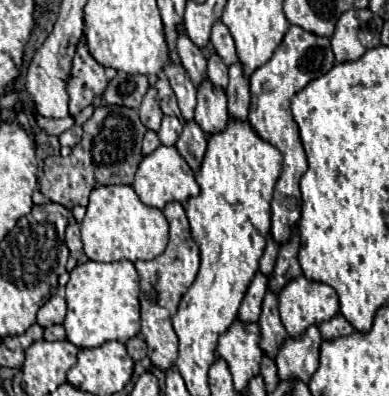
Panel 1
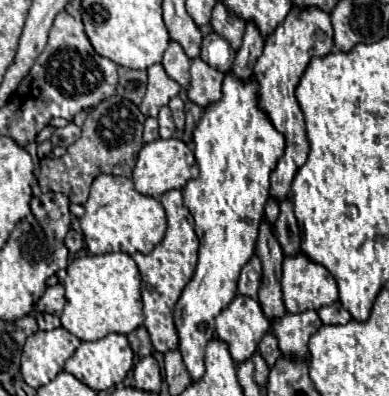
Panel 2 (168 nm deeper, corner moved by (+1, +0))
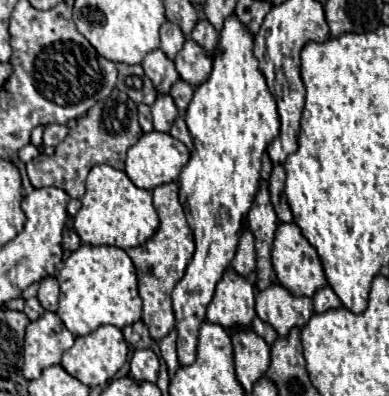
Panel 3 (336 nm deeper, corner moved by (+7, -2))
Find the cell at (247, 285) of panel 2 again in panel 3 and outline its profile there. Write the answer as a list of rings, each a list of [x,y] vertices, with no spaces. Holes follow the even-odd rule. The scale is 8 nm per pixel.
[[[246,226],[238,248],[236,248],[236,256],[232,260],[232,268],[242,274],[242,276],[250,276],[256,270],[256,248],[254,248],[254,234],[250,232],[250,228]]]

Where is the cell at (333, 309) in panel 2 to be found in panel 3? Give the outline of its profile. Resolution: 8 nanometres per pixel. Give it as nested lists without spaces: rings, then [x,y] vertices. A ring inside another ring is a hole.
[[[324,286],[324,288],[316,290],[312,300],[314,300],[314,310],[316,312],[326,312],[330,308],[340,308],[342,306],[340,298],[336,296],[336,292],[330,286]]]

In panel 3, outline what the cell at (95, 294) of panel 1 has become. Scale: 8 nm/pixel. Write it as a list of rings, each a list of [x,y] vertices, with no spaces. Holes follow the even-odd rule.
[[[82,244],[66,258],[56,280],[60,284],[60,306],[56,314],[74,336],[86,336],[104,324],[124,328],[138,322],[142,316],[136,268],[130,256],[118,246]]]

